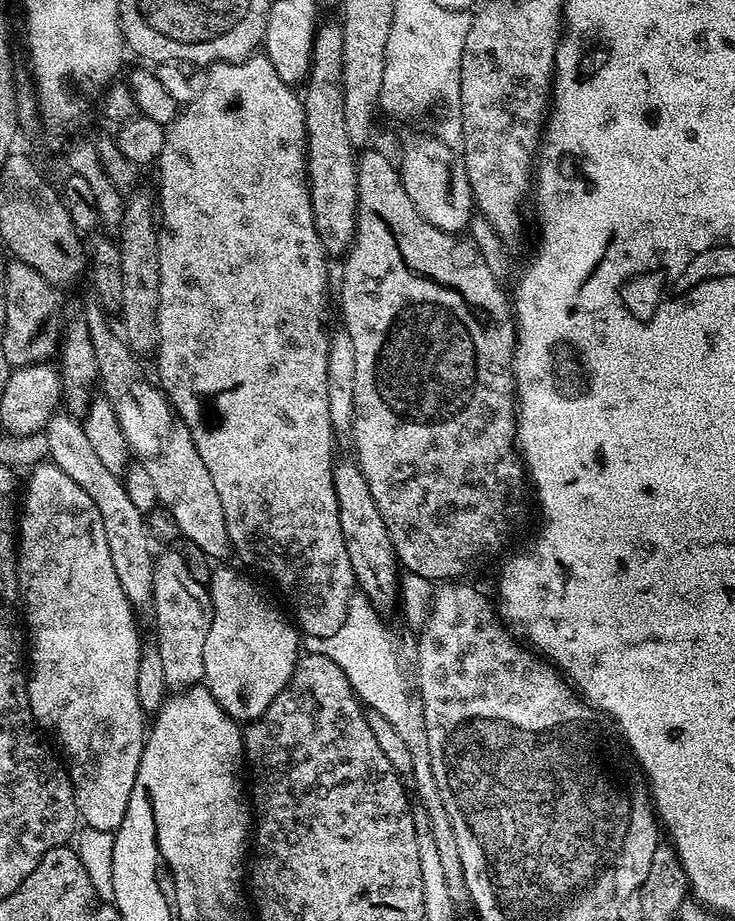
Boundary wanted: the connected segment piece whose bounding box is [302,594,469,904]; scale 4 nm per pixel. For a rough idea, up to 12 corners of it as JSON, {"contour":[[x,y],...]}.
{"contour":[[363,594],[342,630],[304,636],[369,709],[412,763],[447,890],[469,901],[458,842],[430,766],[422,702],[396,640]]}

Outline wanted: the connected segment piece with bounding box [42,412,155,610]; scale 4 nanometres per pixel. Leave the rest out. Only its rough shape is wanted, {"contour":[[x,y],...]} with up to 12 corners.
{"contour":[[55,412],[51,461],[94,498],[133,609],[153,605],[154,551],[128,492],[83,423]]}

